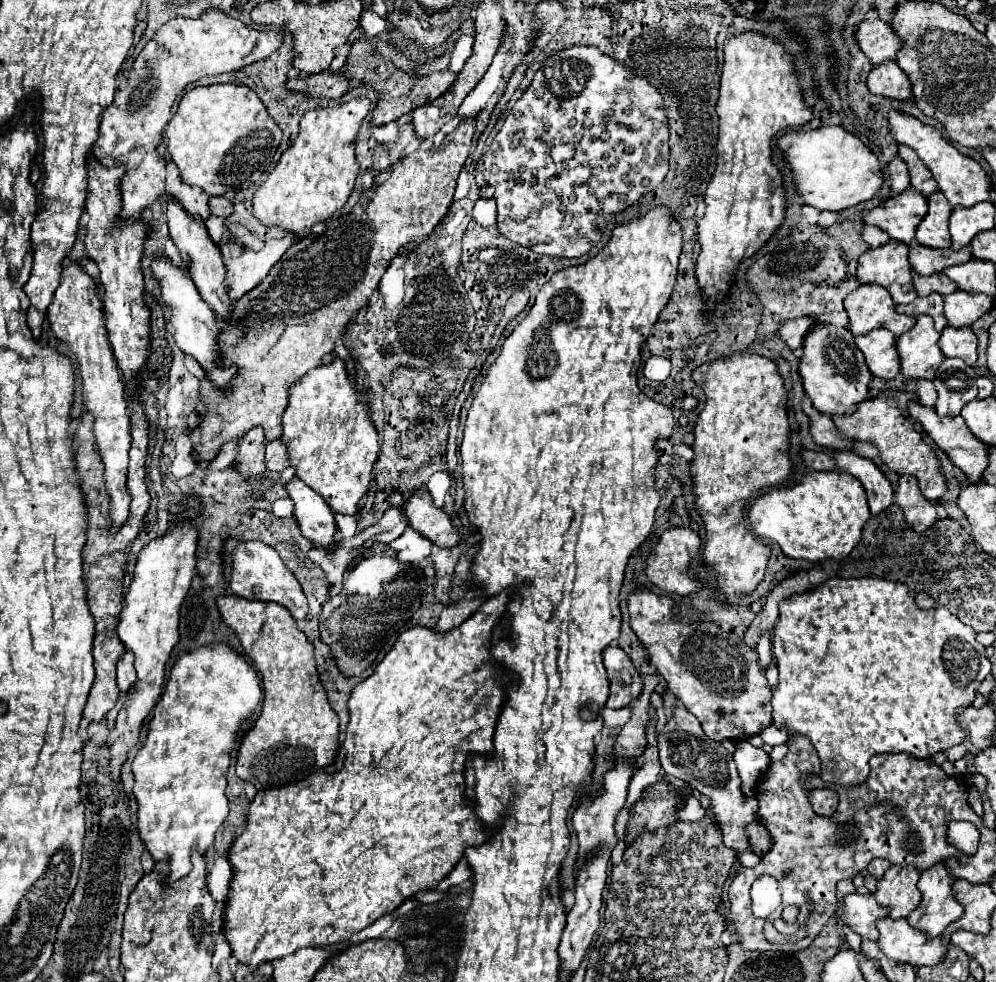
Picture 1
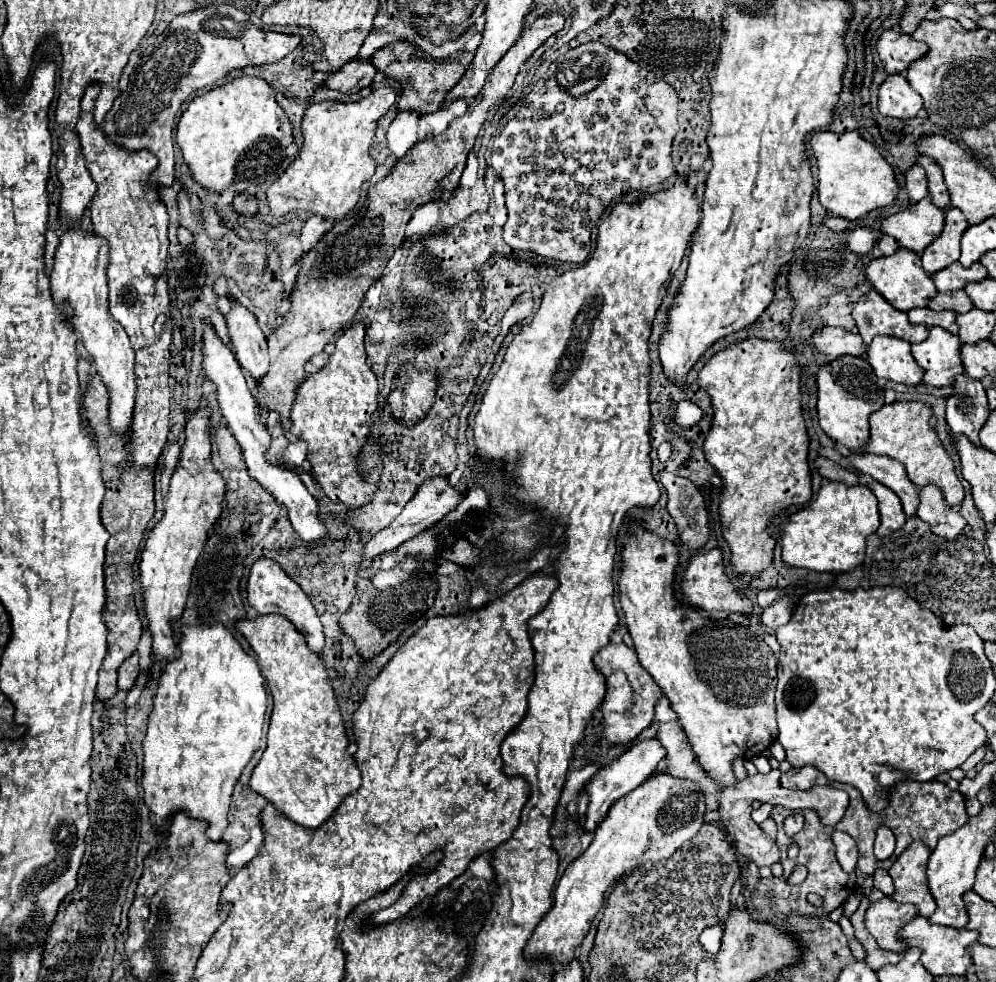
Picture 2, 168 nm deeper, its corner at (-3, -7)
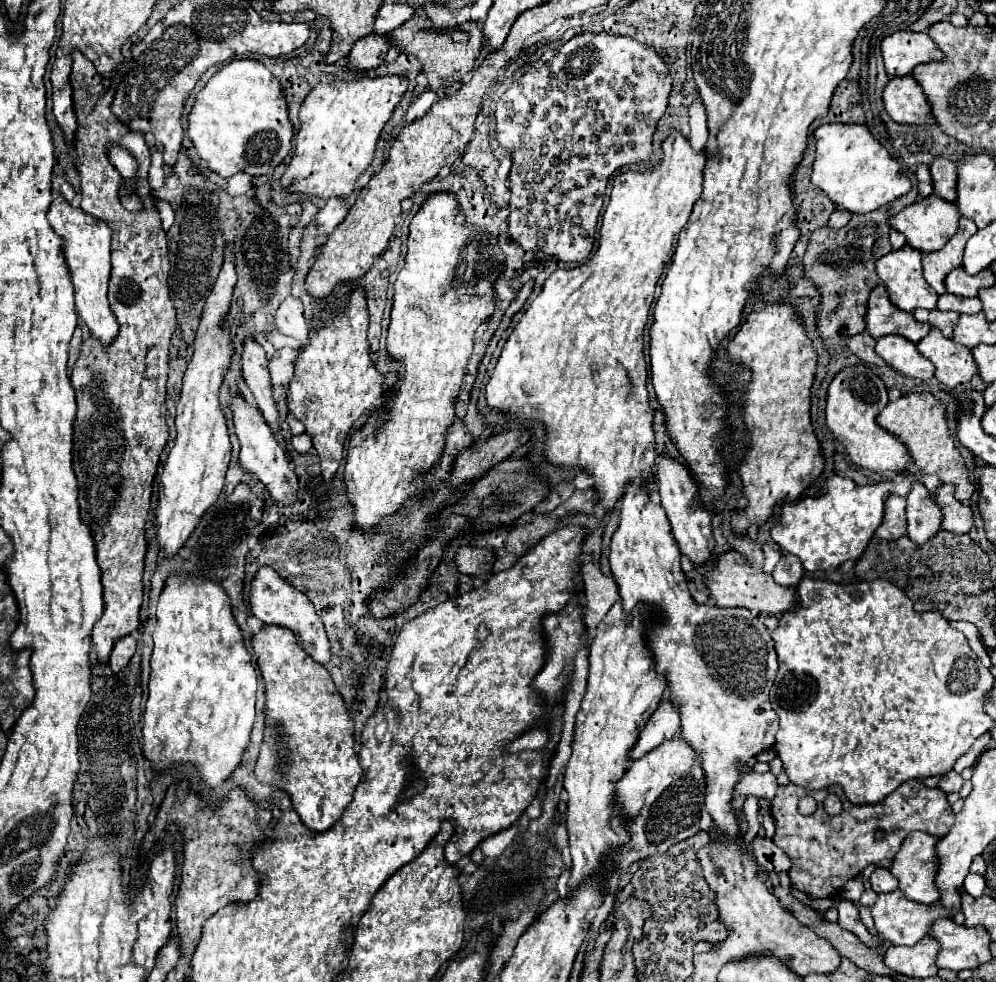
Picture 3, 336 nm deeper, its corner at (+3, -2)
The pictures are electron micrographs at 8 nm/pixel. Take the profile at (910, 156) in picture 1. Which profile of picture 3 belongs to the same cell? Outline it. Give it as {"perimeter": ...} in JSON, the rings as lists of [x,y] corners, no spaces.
{"perimeter":[[[936,158],[930,164],[932,180],[934,180],[934,194],[940,198],[954,202],[956,200],[956,164],[944,158]]]}

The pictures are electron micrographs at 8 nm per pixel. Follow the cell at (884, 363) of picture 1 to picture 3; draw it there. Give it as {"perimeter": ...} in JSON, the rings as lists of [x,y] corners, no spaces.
{"perimeter":[[[882,336],[876,342],[876,352],[900,374],[928,380],[934,376],[934,364],[926,360],[916,346],[904,336]]]}

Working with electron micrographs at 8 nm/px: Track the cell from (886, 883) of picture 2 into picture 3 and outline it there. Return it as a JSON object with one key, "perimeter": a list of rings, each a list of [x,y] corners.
{"perimeter":[[[876,868],[874,874],[870,876],[870,884],[876,894],[894,892],[898,888],[898,880],[894,880],[894,876],[886,868]]]}

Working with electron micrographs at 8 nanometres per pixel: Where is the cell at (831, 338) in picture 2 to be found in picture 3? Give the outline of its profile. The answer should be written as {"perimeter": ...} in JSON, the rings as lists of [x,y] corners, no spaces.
{"perimeter":[[[864,332],[864,334],[858,334],[858,336],[854,336],[854,338],[850,338],[850,340],[846,340],[848,342],[848,348],[862,360],[862,362],[868,362],[868,364],[876,364],[876,366],[886,366],[886,368],[890,368],[890,364],[886,364],[878,354],[876,354],[876,350],[874,350],[874,344],[876,344],[876,340],[868,334],[868,332]]]}

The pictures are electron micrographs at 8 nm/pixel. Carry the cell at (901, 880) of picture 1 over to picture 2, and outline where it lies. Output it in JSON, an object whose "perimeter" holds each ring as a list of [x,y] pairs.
{"perimeter":[[[924,843],[910,845],[890,867],[890,877],[894,881],[894,893],[890,895],[896,903],[912,903],[918,909],[918,915],[930,917],[936,909],[936,903],[928,891],[926,883],[926,863],[930,851]]]}

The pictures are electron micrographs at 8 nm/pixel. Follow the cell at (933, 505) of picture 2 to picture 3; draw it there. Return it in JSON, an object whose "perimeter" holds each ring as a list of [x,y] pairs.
{"perimeter":[[[944,484],[938,490],[936,504],[944,512],[944,520],[942,520],[944,530],[954,532],[954,534],[968,534],[974,528],[972,508],[954,498],[954,486],[952,484]]]}

